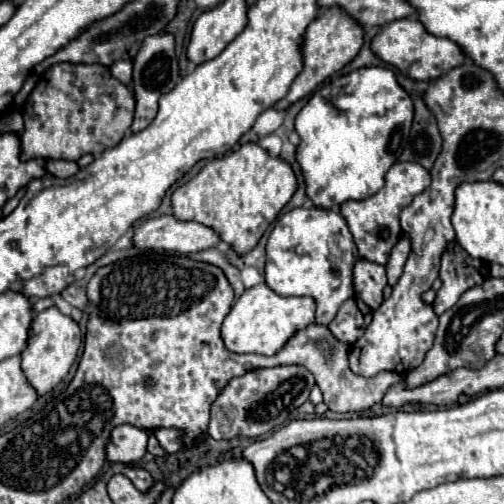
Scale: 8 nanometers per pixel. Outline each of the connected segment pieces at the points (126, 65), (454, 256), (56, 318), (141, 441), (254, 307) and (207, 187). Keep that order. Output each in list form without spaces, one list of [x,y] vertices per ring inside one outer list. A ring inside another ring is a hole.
[[[117,61],[117,63],[113,63],[113,65],[109,67],[111,75],[113,75],[117,81],[121,81],[123,85],[129,85],[129,83],[131,83],[131,69],[133,69],[131,61]]]
[[[451,243],[441,259],[439,277],[443,281],[443,287],[437,291],[437,299],[433,303],[437,315],[451,309],[467,289],[477,287],[485,281],[485,265],[481,259],[469,257],[461,245]]]
[[[55,305],[47,307],[45,311],[37,313],[31,321],[29,327],[29,339],[27,339],[27,347],[21,353],[21,369],[23,375],[27,377],[29,385],[37,391],[37,395],[45,395],[49,393],[55,385],[59,385],[63,381],[63,377],[69,373],[77,351],[81,347],[81,331],[79,325],[63,315]]]
[[[121,425],[113,429],[107,459],[117,463],[135,463],[147,453],[147,439],[151,431],[139,429],[135,425]]]
[[[265,283],[247,289],[231,307],[221,325],[223,345],[231,353],[275,355],[299,329],[315,321],[315,303],[309,297],[281,297]]]
[[[245,143],[225,157],[215,157],[189,183],[173,191],[173,217],[211,227],[237,255],[245,255],[259,243],[261,235],[289,203],[295,189],[297,179],[289,163],[271,159],[267,151],[255,143]]]

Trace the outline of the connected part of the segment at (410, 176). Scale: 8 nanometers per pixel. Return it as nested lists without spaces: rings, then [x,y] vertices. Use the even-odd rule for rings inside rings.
[[[395,163],[387,177],[385,185],[379,193],[363,199],[363,201],[345,201],[341,205],[341,215],[345,217],[349,231],[353,233],[355,245],[359,249],[359,255],[367,261],[387,265],[389,255],[393,245],[401,237],[401,227],[399,227],[399,213],[403,207],[407,207],[415,195],[425,191],[429,187],[429,171],[425,171],[419,163]],[[389,229],[387,237],[381,237],[381,231]]]

